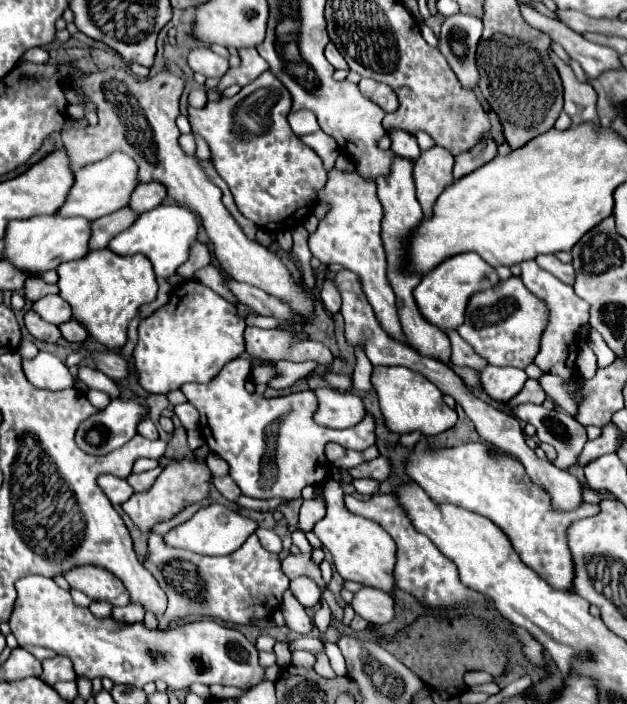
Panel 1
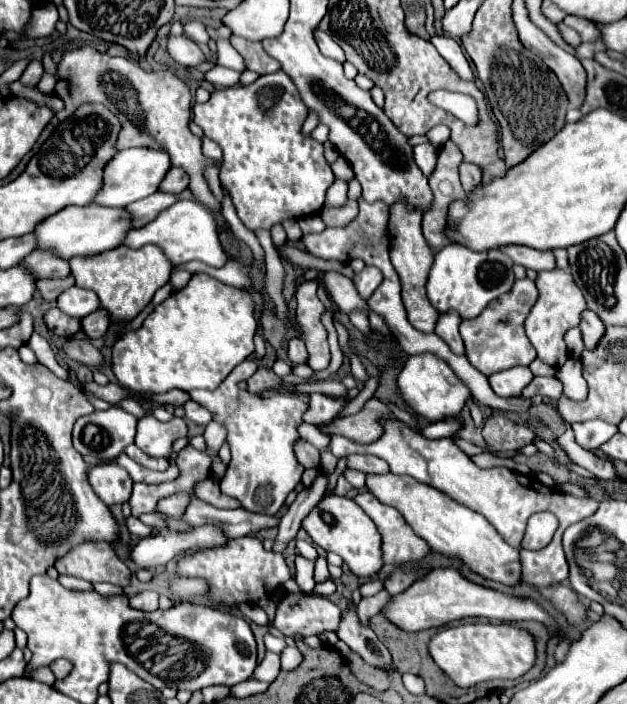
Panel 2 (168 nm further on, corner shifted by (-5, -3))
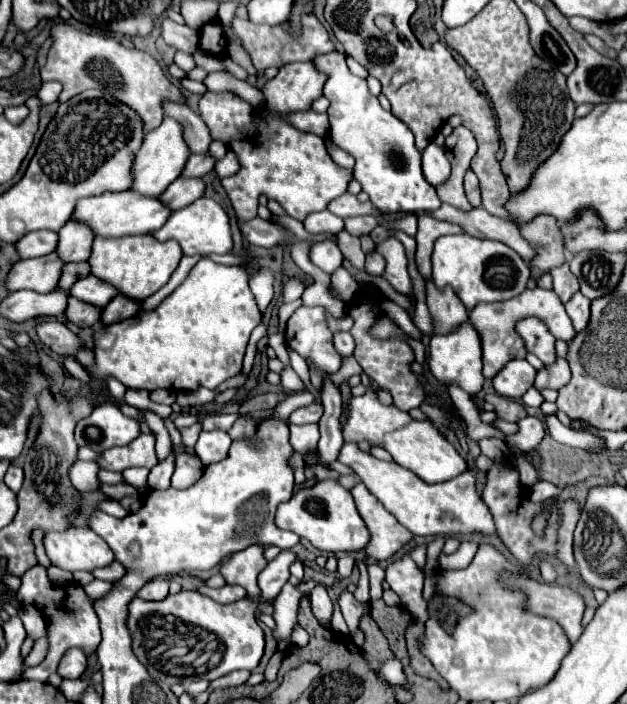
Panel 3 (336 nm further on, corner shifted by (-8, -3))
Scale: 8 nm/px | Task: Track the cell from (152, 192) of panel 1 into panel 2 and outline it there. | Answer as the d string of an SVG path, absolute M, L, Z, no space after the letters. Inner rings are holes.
M171 168L167 172L167 176L163 178L163 182L159 184L159 192L167 192L167 194L181 194L189 184L189 176L185 176L185 172L181 168Z

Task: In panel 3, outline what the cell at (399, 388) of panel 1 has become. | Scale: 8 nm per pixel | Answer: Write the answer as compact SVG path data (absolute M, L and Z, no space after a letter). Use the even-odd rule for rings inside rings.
M462 322L458 328L454 328L448 334L434 334L430 340L430 358L428 366L432 374L444 382L458 382L468 394L478 394L484 382L482 376L482 340L476 328L472 328L472 322Z

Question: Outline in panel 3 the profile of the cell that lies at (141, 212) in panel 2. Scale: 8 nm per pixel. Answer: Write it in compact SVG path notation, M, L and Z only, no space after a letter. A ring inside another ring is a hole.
M178 178L168 186L166 192L162 192L160 200L172 210L180 210L204 196L204 190L206 182L202 178Z

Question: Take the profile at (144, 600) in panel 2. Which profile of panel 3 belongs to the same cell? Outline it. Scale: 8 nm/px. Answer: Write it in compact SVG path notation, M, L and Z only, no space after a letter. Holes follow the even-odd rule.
M156 578L150 580L144 588L140 588L138 596L144 600L164 600L170 590L170 580L168 578Z

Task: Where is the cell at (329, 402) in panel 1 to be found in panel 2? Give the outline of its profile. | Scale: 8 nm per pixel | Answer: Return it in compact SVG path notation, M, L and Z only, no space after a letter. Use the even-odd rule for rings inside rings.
M311 394L309 410L303 414L303 420L315 426L329 424L341 414L345 406L347 406L347 400L343 398L331 398L327 394Z

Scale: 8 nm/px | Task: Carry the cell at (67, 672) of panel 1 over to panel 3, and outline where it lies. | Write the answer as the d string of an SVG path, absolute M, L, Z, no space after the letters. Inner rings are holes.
M70 648L58 664L58 674L68 680L76 680L78 676L82 676L84 670L86 670L86 654L82 648Z

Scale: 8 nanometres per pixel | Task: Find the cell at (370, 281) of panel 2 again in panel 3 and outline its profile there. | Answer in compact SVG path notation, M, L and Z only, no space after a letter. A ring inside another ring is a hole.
M368 252L366 254L366 272L368 274L374 274L374 276L380 276L384 272L384 266L386 266L386 260L380 252Z

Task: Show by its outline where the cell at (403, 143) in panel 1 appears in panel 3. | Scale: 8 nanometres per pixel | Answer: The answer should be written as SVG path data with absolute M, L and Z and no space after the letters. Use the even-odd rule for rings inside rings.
M434 142L428 144L428 148L422 152L422 170L426 180L434 188L444 184L450 178L450 162L442 146L436 146Z

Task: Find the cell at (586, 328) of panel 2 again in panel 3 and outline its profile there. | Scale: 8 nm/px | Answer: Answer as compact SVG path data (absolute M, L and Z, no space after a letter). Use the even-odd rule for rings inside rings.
M576 292L566 302L566 312L576 330L580 330L580 328L584 328L584 324L588 324L588 308L590 308L590 300L586 296L582 296L582 292Z

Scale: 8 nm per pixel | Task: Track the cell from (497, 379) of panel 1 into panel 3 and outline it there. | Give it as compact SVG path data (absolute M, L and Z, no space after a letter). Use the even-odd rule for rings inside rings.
M526 360L508 362L494 378L494 388L500 396L522 398L524 392L534 384L536 370Z

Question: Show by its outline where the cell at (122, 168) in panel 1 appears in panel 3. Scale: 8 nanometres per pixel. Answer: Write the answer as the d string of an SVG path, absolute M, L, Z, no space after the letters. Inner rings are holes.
M164 118L164 122L158 128L146 132L144 144L136 156L136 166L132 168L132 172L134 172L132 190L140 192L140 194L160 196L180 176L190 154L192 152L184 140L184 126L174 118Z

